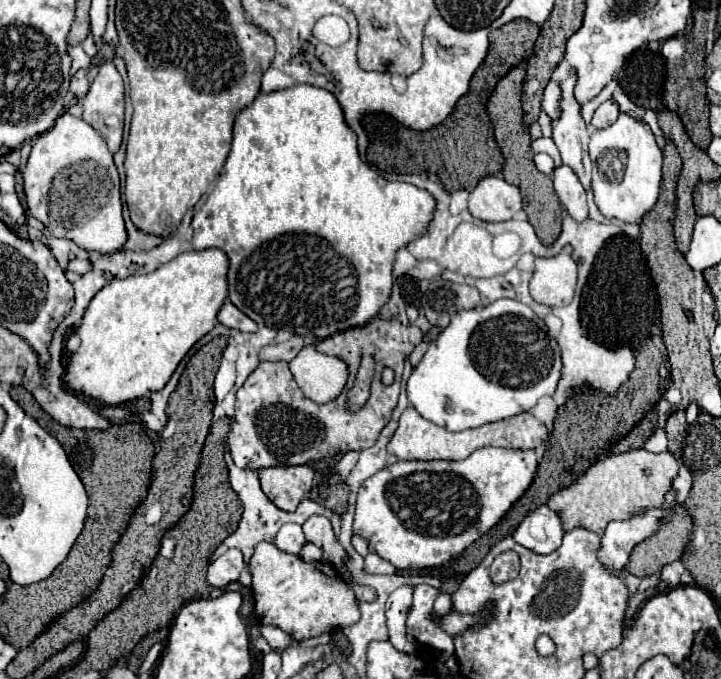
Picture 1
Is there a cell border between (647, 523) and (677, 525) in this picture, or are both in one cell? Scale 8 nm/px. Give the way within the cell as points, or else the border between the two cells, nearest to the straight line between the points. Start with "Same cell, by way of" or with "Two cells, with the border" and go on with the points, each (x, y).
Two cells, with the border (626, 569), (632, 550), (640, 542), (643, 542), (660, 529), (661, 523), (668, 519), (674, 504)

